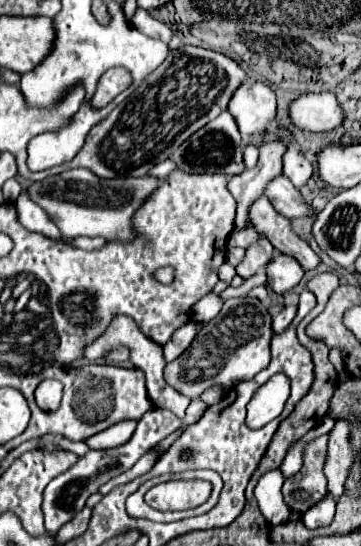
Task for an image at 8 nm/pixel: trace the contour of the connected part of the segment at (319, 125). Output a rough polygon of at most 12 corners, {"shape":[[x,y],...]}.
{"shape":[[305,93],[289,103],[291,123],[307,131],[341,125],[335,93]]}

